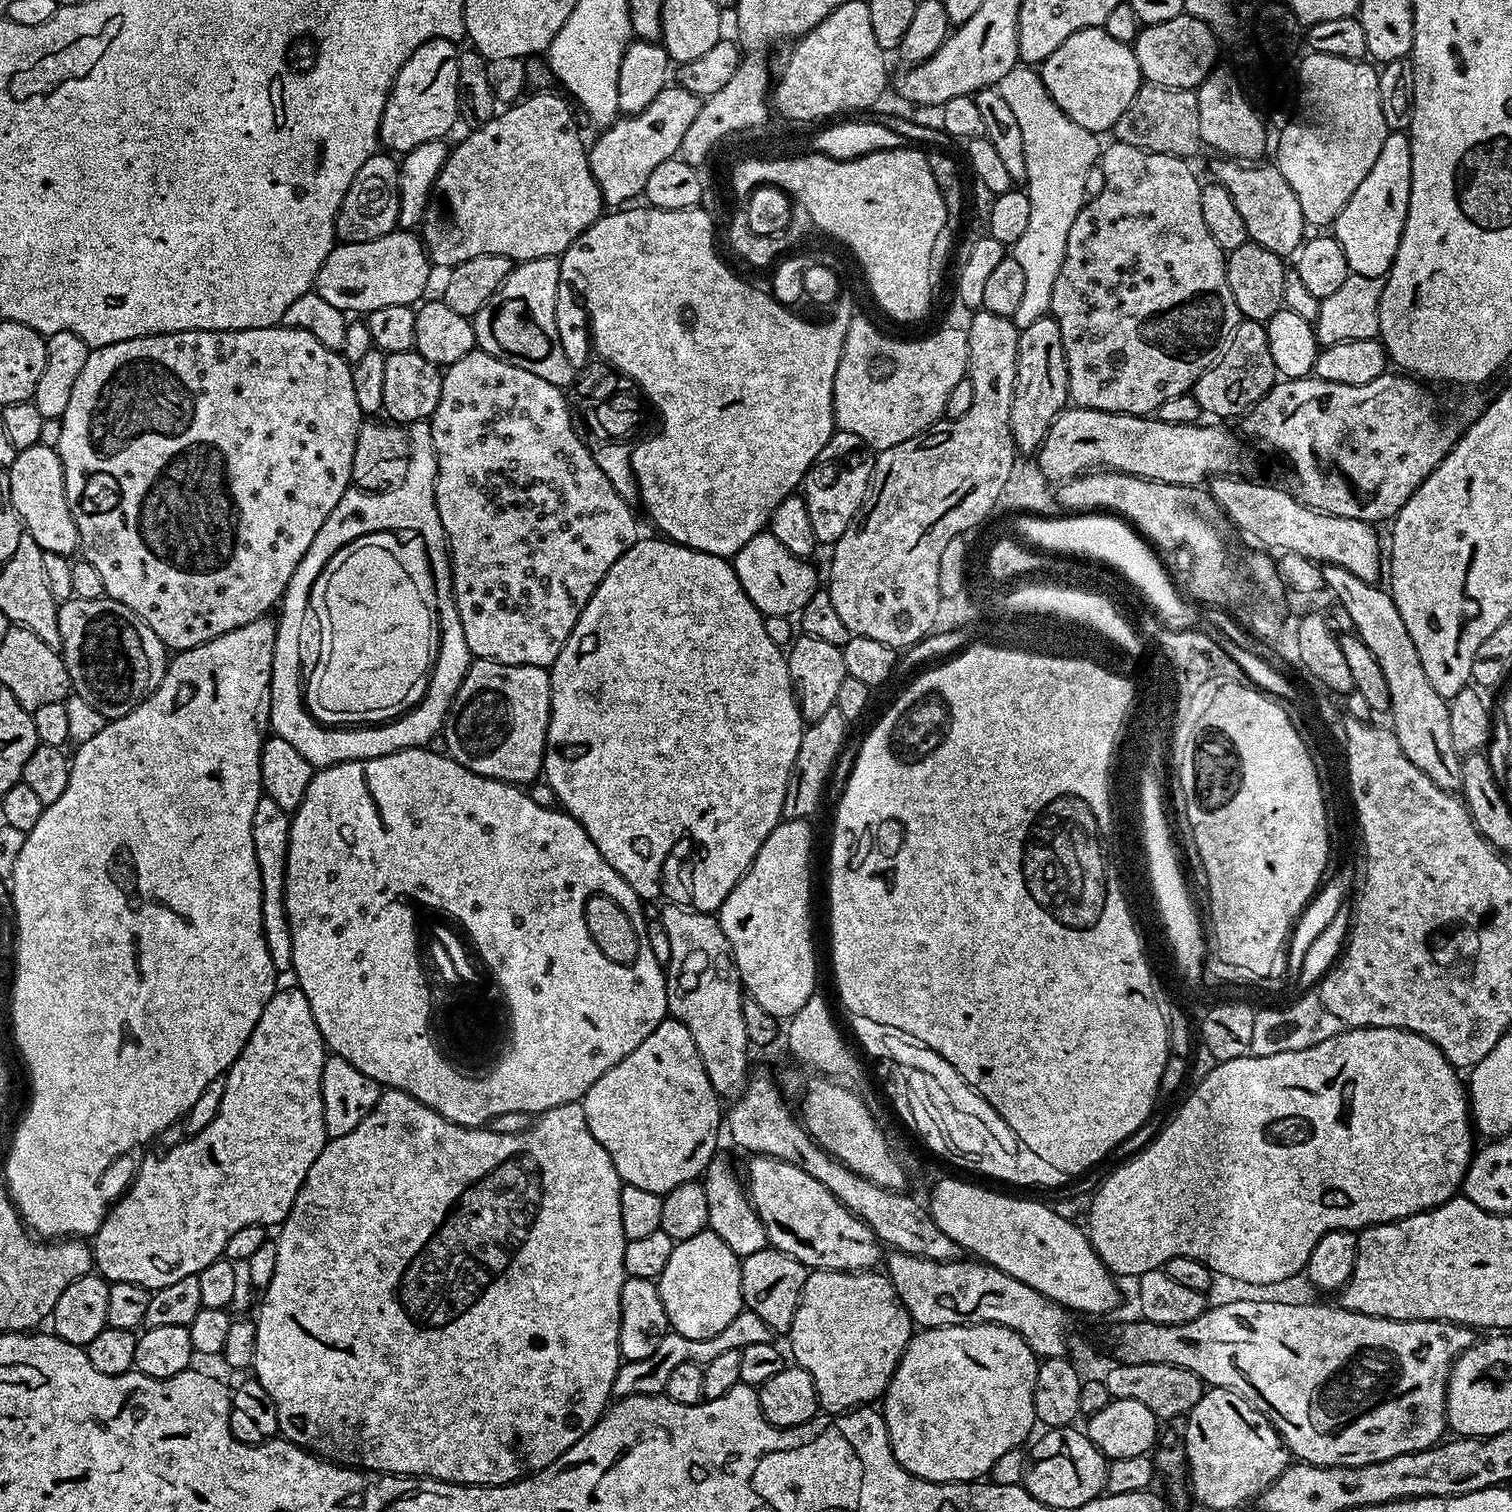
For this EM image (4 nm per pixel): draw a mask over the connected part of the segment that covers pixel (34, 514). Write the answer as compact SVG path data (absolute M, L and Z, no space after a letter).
M41 442L29 448L19 449L7 472L6 496L10 507L20 517L27 535L34 537L38 547L45 553L71 557L71 552L81 547L80 531L68 505L64 467L55 447L51 443Z

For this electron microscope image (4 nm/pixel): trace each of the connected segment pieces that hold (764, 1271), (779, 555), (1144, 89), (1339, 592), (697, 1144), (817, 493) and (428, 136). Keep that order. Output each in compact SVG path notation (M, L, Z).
M771 1246L758 1250L758 1254L743 1257L740 1262L740 1285L744 1308L758 1314L758 1318L762 1318L762 1322L766 1322L766 1326L770 1326L773 1333L787 1333L800 1305L800 1295L806 1286L808 1273L809 1269L802 1262Z
M767 530L750 538L750 542L746 542L746 546L742 546L742 550L738 550L734 557L736 577L742 590L746 590L750 602L754 602L754 606L765 616L791 617L799 613L800 608L806 606L806 602L810 602L810 598L818 591L818 584L816 584L816 572L808 563L807 559L790 554L790 550L786 550L786 546L782 546L782 542L778 542L778 538L774 538Z
M1141 86L1133 96L1133 100L1121 114L1119 123L1114 128L1119 143L1129 144L1147 152L1170 154L1187 157L1192 143L1197 143L1194 104L1191 99L1179 100L1177 93L1170 88Z
M1325 564L1322 571L1324 588L1336 595L1349 622L1356 627L1353 628L1355 635L1370 646L1370 654L1378 658L1378 666L1382 666L1382 674L1386 674L1386 686L1390 686L1392 695L1390 727L1406 758L1442 790L1459 793L1462 760L1450 738L1449 701L1430 686L1426 670L1422 670L1422 658L1418 658L1414 641L1406 634L1406 622L1402 622L1402 614L1398 614L1398 606L1394 606L1391 591L1384 589L1383 592L1375 583L1363 581L1342 566Z
M665 1018L642 1046L606 1070L586 1090L582 1103L590 1134L602 1142L624 1184L663 1194L674 1190L674 1186L682 1186L682 1182L703 1177L708 1163L717 1155L716 1139L720 1132L722 1136L722 1100L702 1066L700 1051L694 1046L694 1038L690 1038L690 1030L680 1020Z
M833 431L832 437L822 446L818 458L808 467L808 473L804 475L802 495L806 502L806 510L810 514L810 526L814 526L814 534L821 545L831 546L850 526L854 514L862 506L864 496L868 493L868 485L872 483L872 466L874 463L873 449L865 444L858 434L853 432Z
M427 40L398 70L380 119L378 140L389 153L403 154L422 142L444 140L459 115L457 45L451 40Z

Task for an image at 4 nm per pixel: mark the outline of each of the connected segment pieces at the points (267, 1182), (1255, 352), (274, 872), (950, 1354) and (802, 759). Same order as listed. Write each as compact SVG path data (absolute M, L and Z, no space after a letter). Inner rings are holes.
M298 986L291 987L281 987L270 998L270 1002L266 1002L266 1010L262 1010L262 1018L258 1022L258 1026L254 1026L246 1046L240 1051L240 1057L234 1061L232 1067L226 1073L224 1094L214 1122L210 1122L210 1126L206 1126L206 1130L202 1130L197 1136L188 1136L171 1145L165 1156L160 1156L157 1160L142 1161L140 1173L137 1174L132 1189L113 1208L111 1205L107 1209L104 1224L94 1237L94 1260L99 1275L103 1276L105 1280L112 1284L130 1282L149 1290L155 1290L170 1286L174 1282L182 1282L182 1278L199 1276L202 1270L206 1270L206 1266L210 1266L224 1256L226 1244L230 1242L230 1238L234 1238L234 1234L238 1234L238 1230L242 1230L242 1226L250 1226L251 1224L279 1226L291 1214L292 1207L298 1198L300 1187L304 1184L310 1166L314 1166L318 1154L330 1139L324 1128L324 1098L322 1092L326 1045L314 1020L314 1010L310 1008L310 1002L306 998L306 994Z
M1258 320L1239 321L1240 325L1232 332L1232 337L1223 345L1222 351L1213 359L1195 382L1194 395L1201 413L1212 418L1236 416L1248 411L1253 404L1265 396L1277 383L1278 373L1270 358L1270 348L1266 342L1266 327Z
M271 802L261 803L256 811L254 846L260 866L260 877L264 886L264 937L272 954L277 973L287 973L292 966L292 929L284 904L284 879L288 874L288 847L292 821L285 809Z
M955 1324L945 1328L925 1328L917 1331L908 1341L906 1350L898 1362L892 1375L892 1381L882 1397L882 1415L888 1427L890 1446L894 1450L894 1458L910 1474L923 1480L933 1480L936 1484L962 1484L976 1482L991 1473L994 1462L1006 1454L1006 1450L1021 1447L1024 1439L1032 1432L1032 1427L1037 1427L1038 1421L1034 1410L1034 1386L1036 1385L1036 1370L1038 1357L1035 1352L1026 1346L1026 1342L1013 1328L1001 1324Z
M831 708L822 714L822 718L811 721L802 734L802 746L798 746L798 758L794 758L792 777L786 790L784 803L784 820L808 820L820 808L820 799L824 796L824 787L828 784L828 775L844 748L844 735L849 725L838 714L838 710Z

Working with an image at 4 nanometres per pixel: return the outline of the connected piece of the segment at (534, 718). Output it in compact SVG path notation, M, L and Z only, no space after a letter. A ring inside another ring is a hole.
M476 658L468 665L468 673L456 691L456 697L452 699L452 707L442 729L443 747L447 755L474 774L503 780L506 784L528 786L541 775L544 766L551 713L552 677L548 668Z

